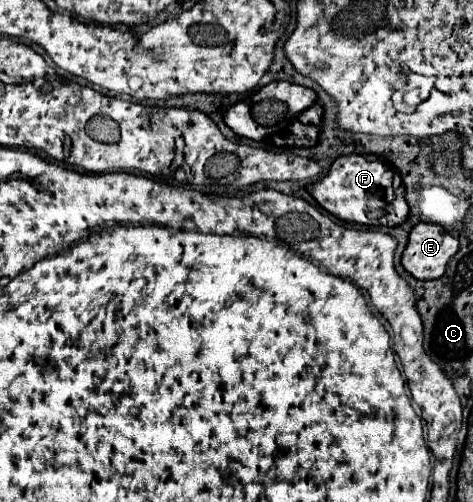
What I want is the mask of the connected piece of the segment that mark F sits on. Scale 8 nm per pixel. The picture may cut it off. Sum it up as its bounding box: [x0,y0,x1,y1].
[307,155,409,227]

